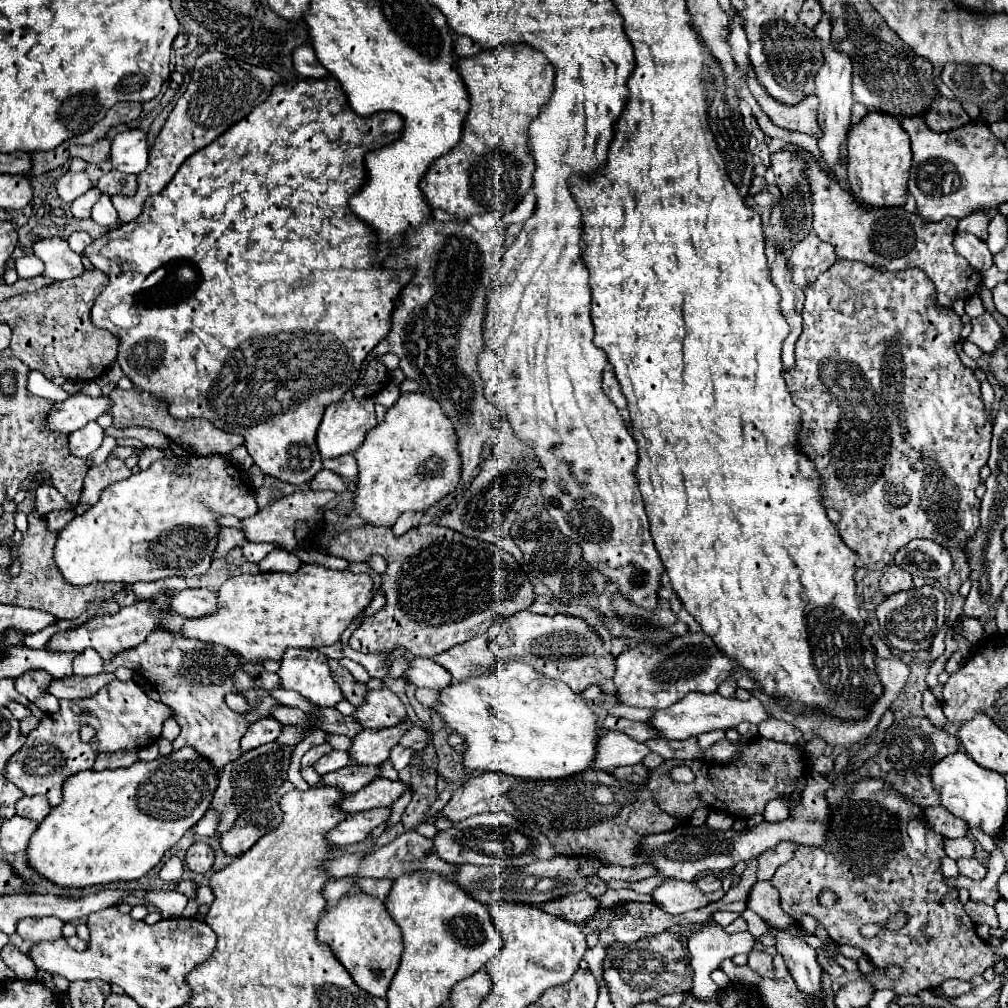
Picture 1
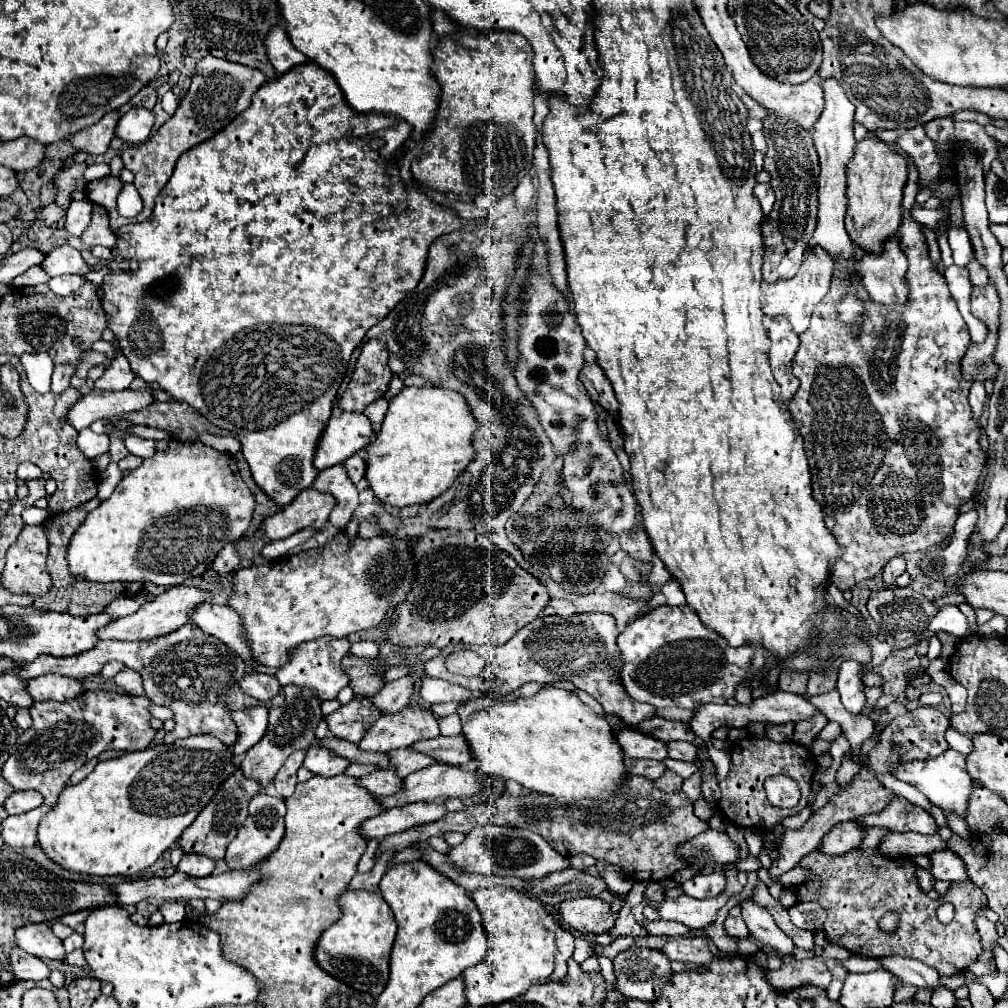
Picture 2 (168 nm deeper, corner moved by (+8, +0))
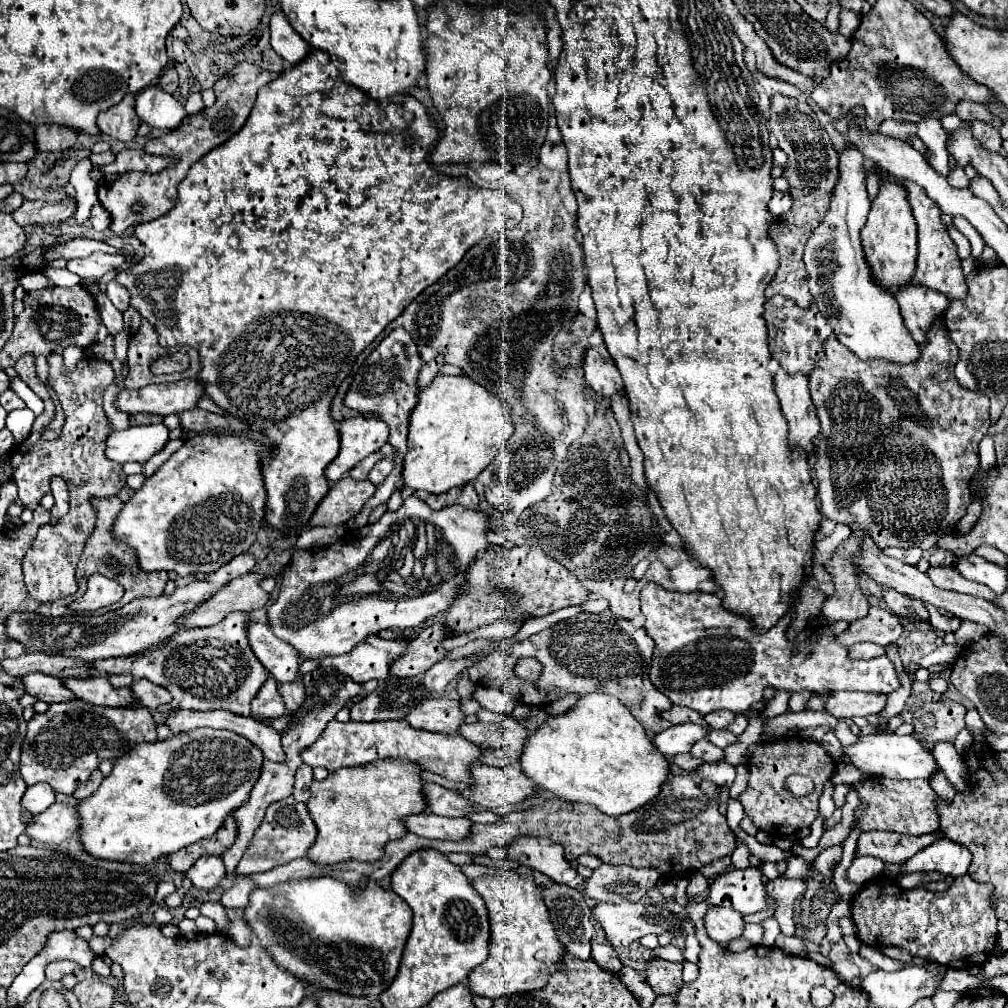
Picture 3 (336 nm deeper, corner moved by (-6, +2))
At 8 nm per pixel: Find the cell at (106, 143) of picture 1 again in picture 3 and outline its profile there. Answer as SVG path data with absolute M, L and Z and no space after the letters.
M127 94L127 98L111 106L111 110L103 110L97 118L97 126L111 140L133 140L137 136L137 128L141 126L135 114L135 94Z

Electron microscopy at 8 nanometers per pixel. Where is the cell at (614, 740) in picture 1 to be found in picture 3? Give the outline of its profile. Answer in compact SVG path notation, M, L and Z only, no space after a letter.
M685 722L685 724L671 726L669 730L657 734L653 738L653 742L665 756L675 756L675 754L681 754L681 752L689 752L691 746L695 742L707 738L707 734L709 734L709 730L705 726Z

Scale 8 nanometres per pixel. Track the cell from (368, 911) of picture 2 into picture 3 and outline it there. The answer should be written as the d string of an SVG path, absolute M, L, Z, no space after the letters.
M307 878L303 882L283 882L267 890L255 888L245 906L245 922L253 928L259 944L271 954L277 966L291 972L307 986L363 998L379 996L391 986L405 940L411 932L411 918L411 908L393 890L385 890L375 882L357 888L337 878Z

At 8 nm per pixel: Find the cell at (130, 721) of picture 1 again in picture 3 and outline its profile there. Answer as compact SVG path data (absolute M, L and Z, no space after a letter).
M83 700L73 702L61 702L51 704L45 714L35 714L31 722L27 722L27 736L23 740L21 750L21 778L27 782L27 786L33 786L37 782L47 782L55 792L61 794L73 794L75 788L89 780L91 772L99 768L103 760L117 760L123 754L127 754L135 744L139 742L155 742L155 720L151 712L143 706L135 708L105 708L105 706L91 706Z

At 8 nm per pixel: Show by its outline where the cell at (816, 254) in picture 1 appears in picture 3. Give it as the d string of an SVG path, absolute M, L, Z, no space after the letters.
M776 294L767 298L763 318L769 330L769 350L779 360L779 366L787 374L803 374L809 378L811 370L819 368L817 362L823 358L823 342L833 334L831 326L819 314L819 308L811 304L809 310L803 310L793 300Z

